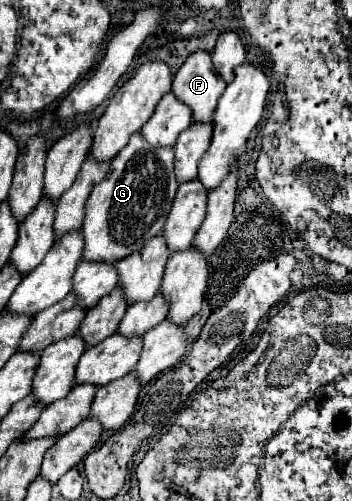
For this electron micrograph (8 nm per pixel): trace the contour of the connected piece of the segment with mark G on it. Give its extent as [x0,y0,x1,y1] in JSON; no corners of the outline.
[83,132,179,262]

